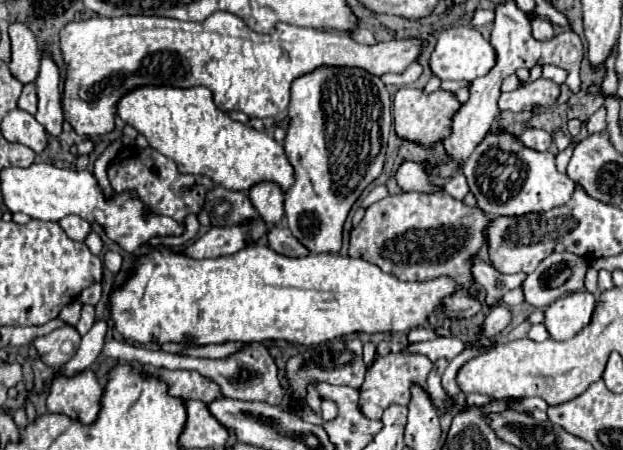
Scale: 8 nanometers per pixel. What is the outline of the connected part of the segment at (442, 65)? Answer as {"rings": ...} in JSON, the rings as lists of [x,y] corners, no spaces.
{"rings":[[[455,26],[449,30],[443,30],[437,38],[435,50],[429,58],[431,72],[441,80],[475,80],[479,76],[485,76],[495,64],[495,50],[475,28],[469,26]]]}

